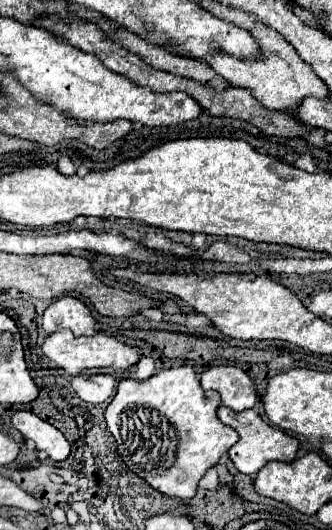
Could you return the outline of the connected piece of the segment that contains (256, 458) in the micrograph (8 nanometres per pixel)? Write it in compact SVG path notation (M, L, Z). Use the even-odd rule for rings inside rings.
M218 407L218 419L236 429L236 433L240 435L238 443L234 443L228 451L230 459L234 461L234 467L244 473L244 475L250 475L254 477L268 461L292 461L296 457L296 451L298 451L298 439L288 435L286 431L274 427L274 425L268 425L262 421L262 417L254 411L254 409L248 409L248 411L232 411L228 407Z

